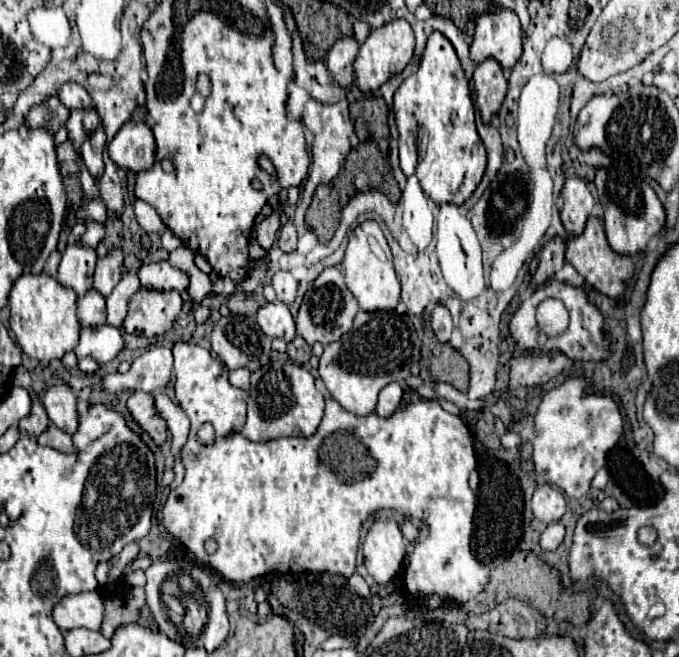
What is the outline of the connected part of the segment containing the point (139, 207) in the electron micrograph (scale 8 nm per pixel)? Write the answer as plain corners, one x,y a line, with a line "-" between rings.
136,200
136,204
134,204
134,212
136,212
136,220
138,220
138,224
140,224
148,234
150,234
150,232
164,234
166,226
164,226
162,218
156,214
156,210
154,210
150,204
146,204
144,200

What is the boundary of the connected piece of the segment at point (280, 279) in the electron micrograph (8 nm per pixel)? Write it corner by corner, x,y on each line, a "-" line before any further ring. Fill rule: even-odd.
280,270
272,276
272,286
276,290
276,298
286,302
286,304
292,304
294,298
296,298
296,290
298,290
298,280
286,272
286,270

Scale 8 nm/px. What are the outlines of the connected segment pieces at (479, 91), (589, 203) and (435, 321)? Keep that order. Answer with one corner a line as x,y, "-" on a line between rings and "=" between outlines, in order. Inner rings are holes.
486,58
484,62
476,64
472,80
474,80
476,104
480,108
484,124
488,124
492,114
496,114
502,106
508,82
502,74
502,66
494,58
=
566,178
562,186
562,224
570,234
582,234
586,218
590,216
596,200
592,198
586,182
582,178
=
436,306
434,310
432,310
432,318
430,318
430,326
432,326
432,332
436,334
436,338
440,340
440,342
448,342
450,340
450,334
452,334
452,330
454,330
454,324
452,324
452,316
450,316
450,312
448,312
448,308
446,306

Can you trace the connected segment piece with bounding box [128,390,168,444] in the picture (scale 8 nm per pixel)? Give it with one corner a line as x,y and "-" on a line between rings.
140,390
132,392
128,400
128,410
132,412
134,420
154,438
156,444
164,444
168,436
168,426
164,418
160,418
160,412
156,410
152,398
154,398
152,394
144,394

